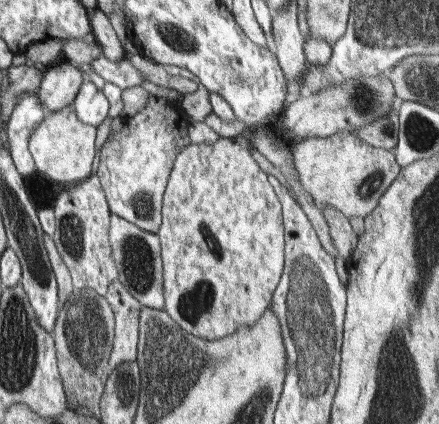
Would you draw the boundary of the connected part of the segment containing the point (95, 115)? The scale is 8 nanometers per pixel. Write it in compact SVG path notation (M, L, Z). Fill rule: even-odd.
M85 80L72 103L76 116L90 126L98 127L109 116L109 103L102 90L96 84Z

